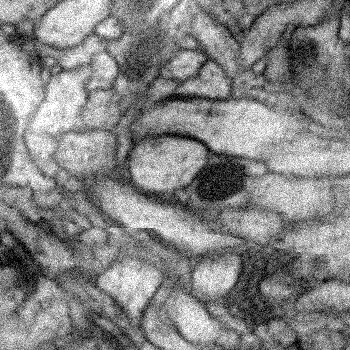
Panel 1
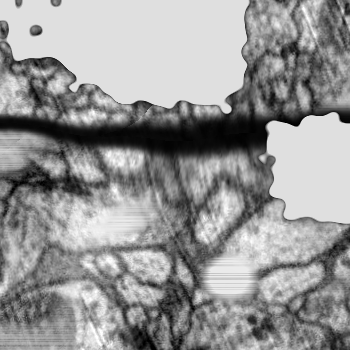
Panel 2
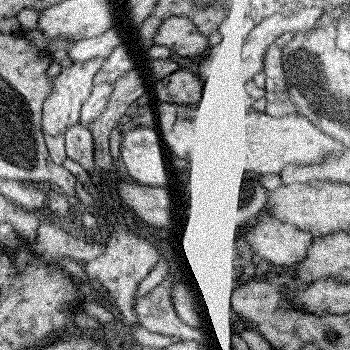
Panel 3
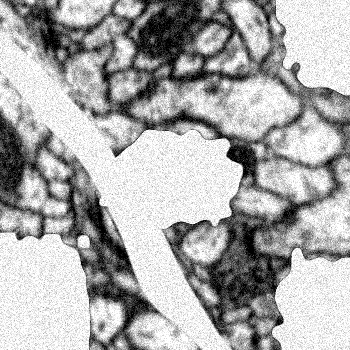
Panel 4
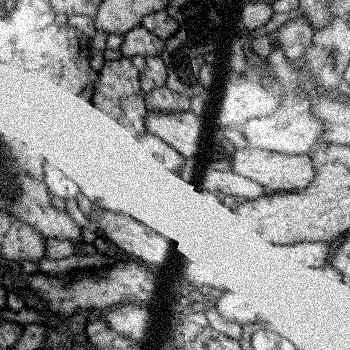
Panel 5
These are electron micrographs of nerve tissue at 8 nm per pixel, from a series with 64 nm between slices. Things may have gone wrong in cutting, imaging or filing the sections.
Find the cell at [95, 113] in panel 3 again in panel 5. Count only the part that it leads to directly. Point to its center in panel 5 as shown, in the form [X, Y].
[168, 99]

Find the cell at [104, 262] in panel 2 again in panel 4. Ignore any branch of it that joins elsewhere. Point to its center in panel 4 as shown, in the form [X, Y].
[102, 319]

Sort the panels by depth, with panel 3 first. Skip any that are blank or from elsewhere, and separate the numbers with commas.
3, 1, 4, 5, 2

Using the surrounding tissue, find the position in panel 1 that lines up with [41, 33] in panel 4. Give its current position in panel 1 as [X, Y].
[26, 52]

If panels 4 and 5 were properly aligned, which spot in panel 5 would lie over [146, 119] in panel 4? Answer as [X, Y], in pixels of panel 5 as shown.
[181, 147]

